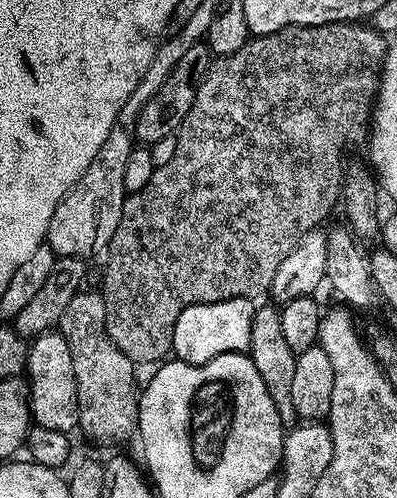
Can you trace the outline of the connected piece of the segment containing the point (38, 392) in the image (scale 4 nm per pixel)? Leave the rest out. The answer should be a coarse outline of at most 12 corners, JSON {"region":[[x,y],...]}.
{"region":[[31,340],[26,378],[35,426],[80,421],[70,345]]}

